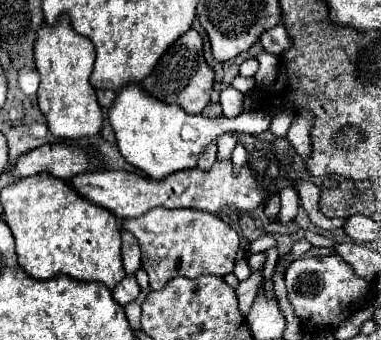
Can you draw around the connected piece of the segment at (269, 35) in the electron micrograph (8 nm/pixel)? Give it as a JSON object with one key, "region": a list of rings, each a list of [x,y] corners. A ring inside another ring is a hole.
{"region":[[[281,23],[277,27],[265,31],[259,41],[265,47],[265,51],[271,53],[271,55],[275,55],[275,57],[285,55],[289,51],[289,47],[291,47],[291,37],[287,35],[287,29]]]}

